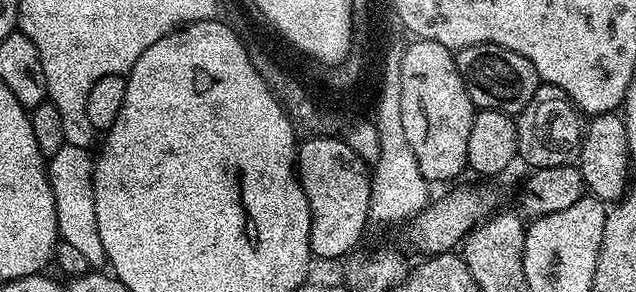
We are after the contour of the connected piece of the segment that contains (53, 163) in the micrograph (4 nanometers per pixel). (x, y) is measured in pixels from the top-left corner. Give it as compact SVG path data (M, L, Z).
M64 143L58 154L47 157L46 167L50 190L54 194L56 231L59 239L79 250L90 266L100 266L105 263L105 259L102 237L98 234L98 218L94 214L93 163L94 156L89 149Z

